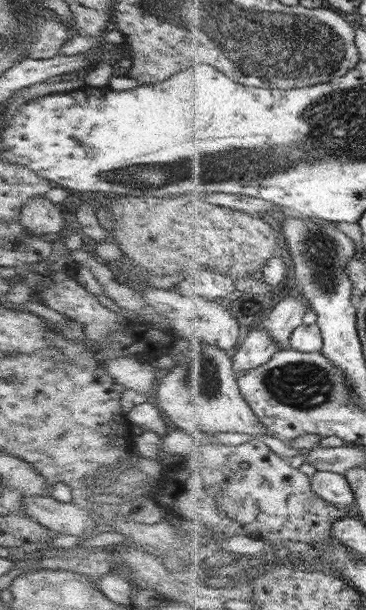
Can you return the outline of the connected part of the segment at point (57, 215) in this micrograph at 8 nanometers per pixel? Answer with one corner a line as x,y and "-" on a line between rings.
42,194
41,198
33,196
22,206
19,217
22,227
26,227
32,234
56,234
65,228
63,220
63,210
61,205
54,204

